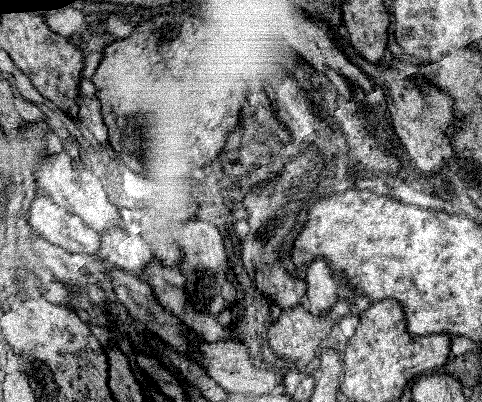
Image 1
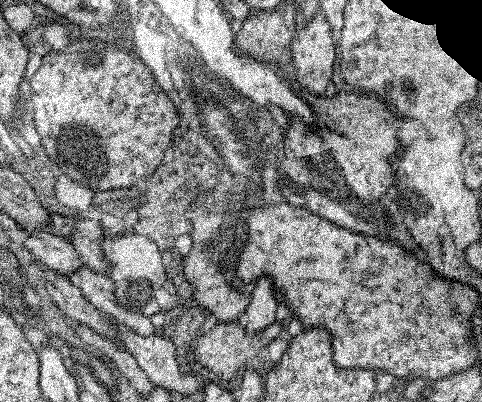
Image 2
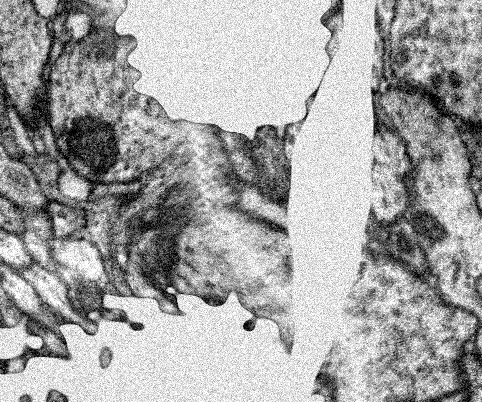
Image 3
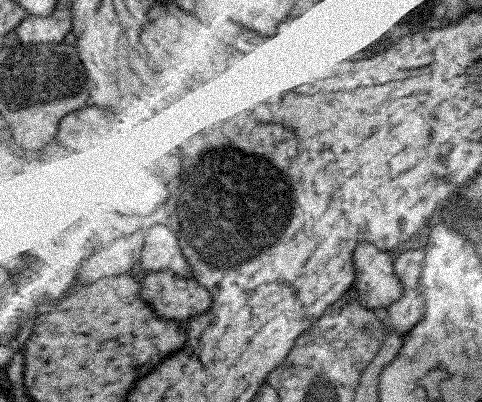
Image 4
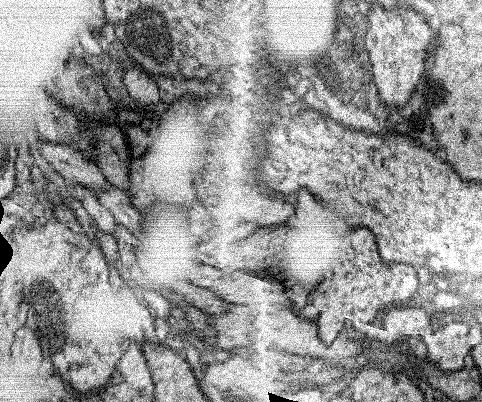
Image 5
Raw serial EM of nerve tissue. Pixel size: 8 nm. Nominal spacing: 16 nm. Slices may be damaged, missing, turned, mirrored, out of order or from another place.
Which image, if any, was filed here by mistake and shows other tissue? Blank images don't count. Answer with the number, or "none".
4

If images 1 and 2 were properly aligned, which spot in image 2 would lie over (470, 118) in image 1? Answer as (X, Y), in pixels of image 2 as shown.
(413, 146)

